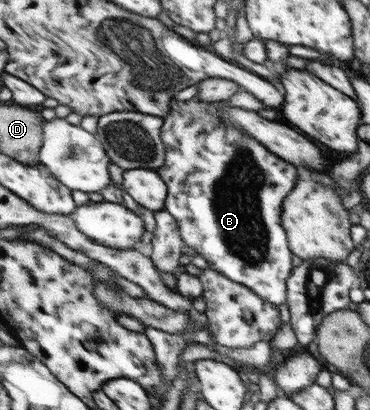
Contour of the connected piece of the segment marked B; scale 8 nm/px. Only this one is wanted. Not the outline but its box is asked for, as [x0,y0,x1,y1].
[156,98,301,306]

